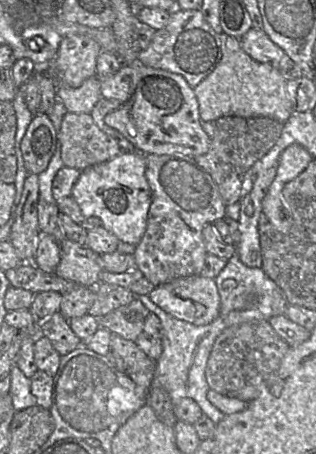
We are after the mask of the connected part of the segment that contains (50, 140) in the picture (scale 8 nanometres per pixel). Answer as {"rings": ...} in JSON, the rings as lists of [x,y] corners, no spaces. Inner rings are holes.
{"rings":[[[34,114],[20,143],[24,166],[28,173],[43,172],[58,145],[58,132],[47,114]]]}

